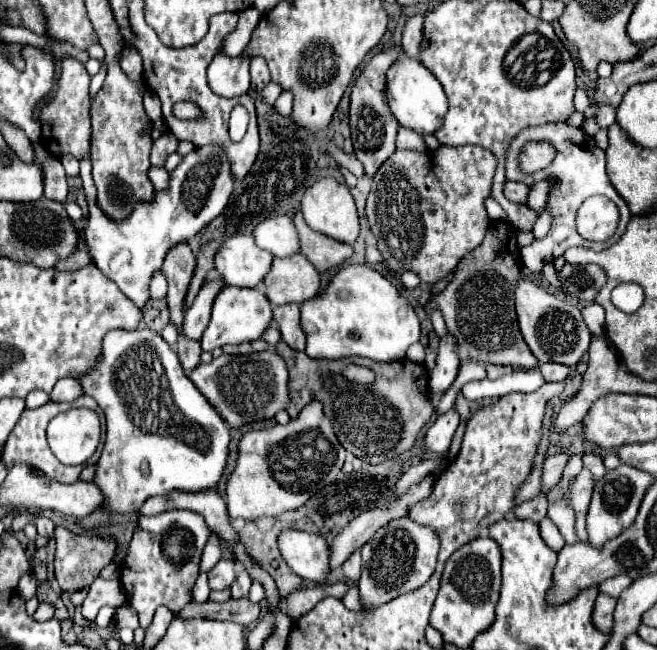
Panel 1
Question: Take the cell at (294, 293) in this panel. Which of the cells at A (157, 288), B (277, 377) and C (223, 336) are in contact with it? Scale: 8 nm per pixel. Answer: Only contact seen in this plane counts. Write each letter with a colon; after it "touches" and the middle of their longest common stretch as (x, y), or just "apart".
A: apart
B: apart
C: touches (266, 297)

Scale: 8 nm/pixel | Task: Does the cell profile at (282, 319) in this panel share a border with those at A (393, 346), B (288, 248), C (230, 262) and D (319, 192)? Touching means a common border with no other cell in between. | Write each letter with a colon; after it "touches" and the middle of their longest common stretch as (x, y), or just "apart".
A: touches (302, 327)
B: apart
C: apart
D: apart

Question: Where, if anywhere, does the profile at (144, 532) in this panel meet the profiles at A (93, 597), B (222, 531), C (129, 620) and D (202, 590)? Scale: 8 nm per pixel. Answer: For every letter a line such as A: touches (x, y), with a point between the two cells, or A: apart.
A: touches (123, 589)
B: touches (180, 509)
C: touches (137, 616)
D: touches (190, 588)

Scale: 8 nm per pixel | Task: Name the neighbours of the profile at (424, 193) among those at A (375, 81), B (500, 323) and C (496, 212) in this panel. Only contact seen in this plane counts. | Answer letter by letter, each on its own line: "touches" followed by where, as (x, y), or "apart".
A: touches (382, 163)
B: touches (470, 250)
C: touches (484, 206)

